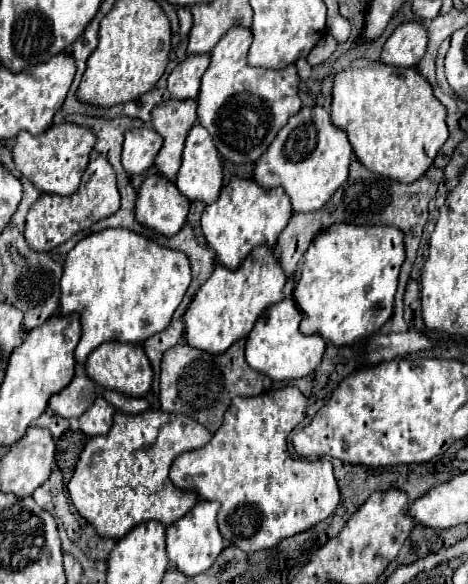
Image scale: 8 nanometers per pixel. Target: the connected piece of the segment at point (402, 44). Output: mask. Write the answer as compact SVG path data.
M409 21L399 25L385 41L381 51L381 61L397 69L415 67L423 59L425 49L427 49L425 25L419 21Z

